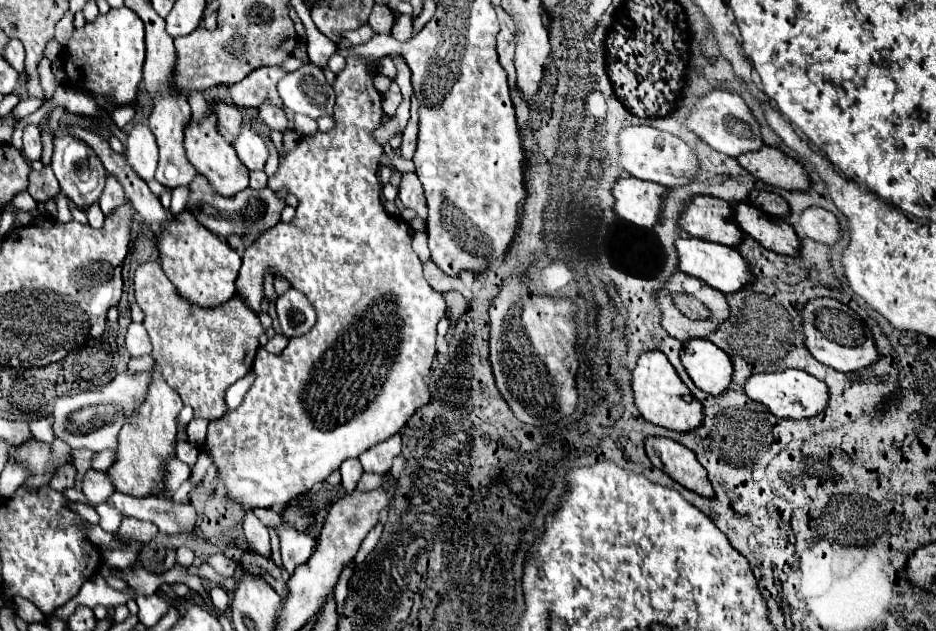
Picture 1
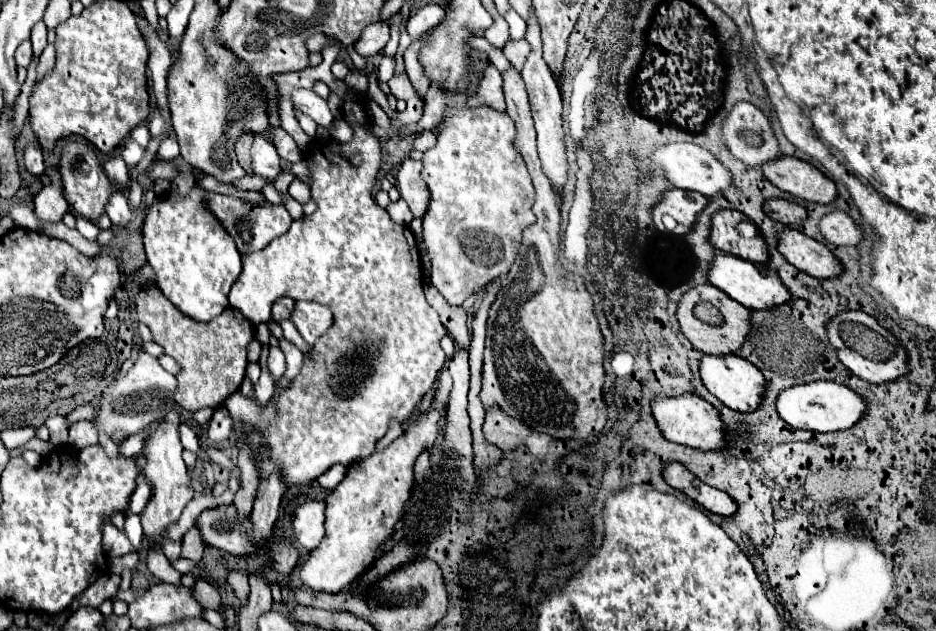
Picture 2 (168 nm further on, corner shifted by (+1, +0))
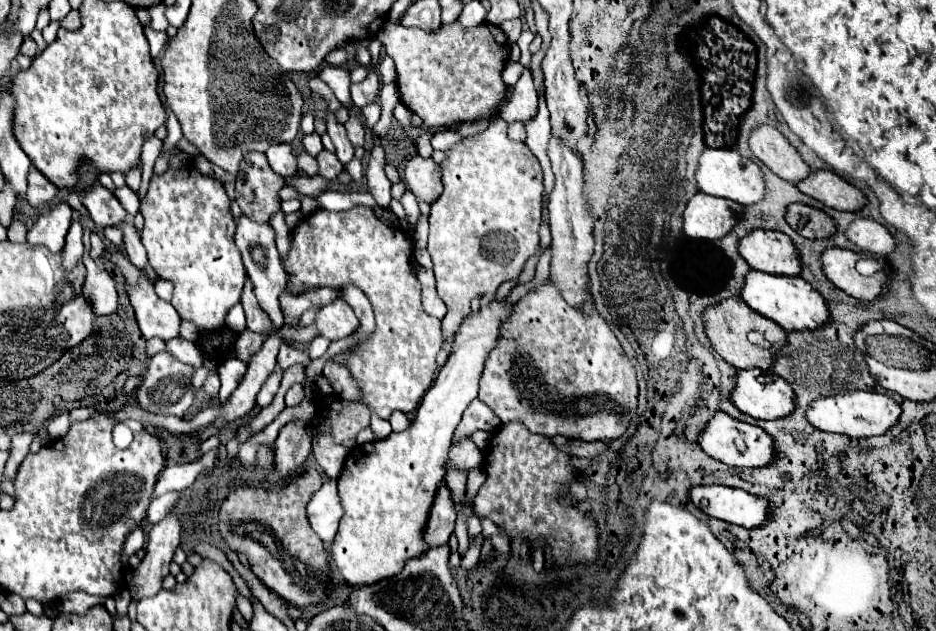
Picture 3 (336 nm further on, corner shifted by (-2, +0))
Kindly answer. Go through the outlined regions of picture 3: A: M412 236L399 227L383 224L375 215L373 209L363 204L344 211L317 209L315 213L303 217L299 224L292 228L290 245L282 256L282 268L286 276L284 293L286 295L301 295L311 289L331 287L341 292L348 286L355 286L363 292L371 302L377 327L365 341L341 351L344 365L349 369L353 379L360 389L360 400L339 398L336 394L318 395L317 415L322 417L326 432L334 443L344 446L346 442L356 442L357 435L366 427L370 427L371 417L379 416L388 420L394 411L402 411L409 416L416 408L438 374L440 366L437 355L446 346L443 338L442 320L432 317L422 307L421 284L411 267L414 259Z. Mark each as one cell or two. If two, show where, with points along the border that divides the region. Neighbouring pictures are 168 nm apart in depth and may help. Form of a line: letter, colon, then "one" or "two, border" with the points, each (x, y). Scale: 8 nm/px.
A: one

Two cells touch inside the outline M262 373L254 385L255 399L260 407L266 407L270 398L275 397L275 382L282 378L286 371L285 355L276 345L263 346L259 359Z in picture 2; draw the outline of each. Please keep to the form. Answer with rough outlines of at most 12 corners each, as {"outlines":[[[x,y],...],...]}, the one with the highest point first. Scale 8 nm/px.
{"outlines":[[[269,346],[267,373],[277,382],[286,371],[280,347]],[[263,346],[259,364],[262,373],[254,385],[255,399],[266,407],[275,397],[275,381],[267,373],[269,348]]]}

